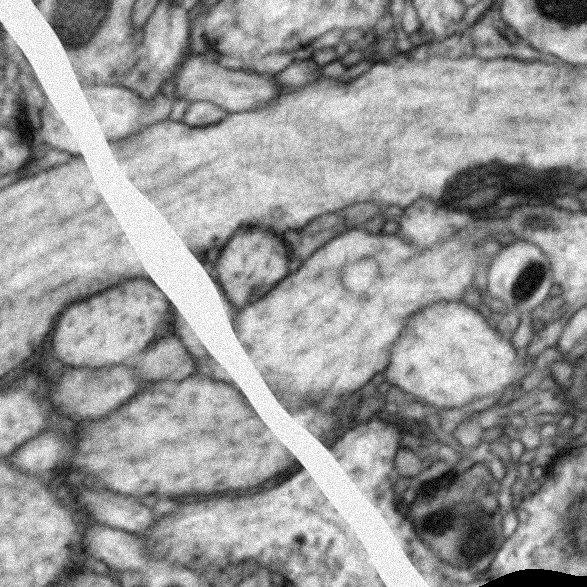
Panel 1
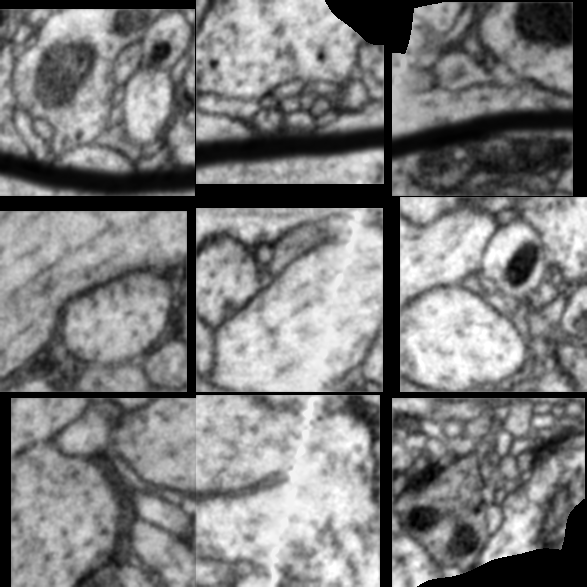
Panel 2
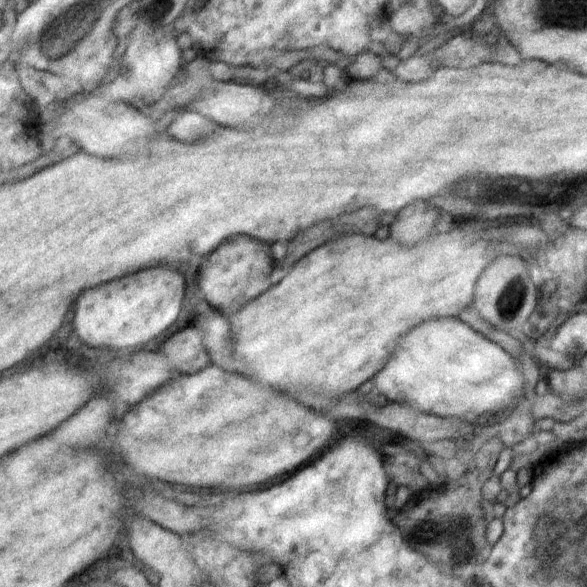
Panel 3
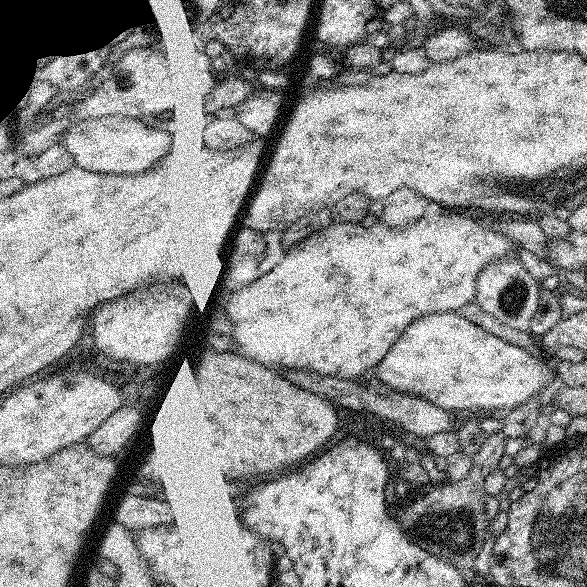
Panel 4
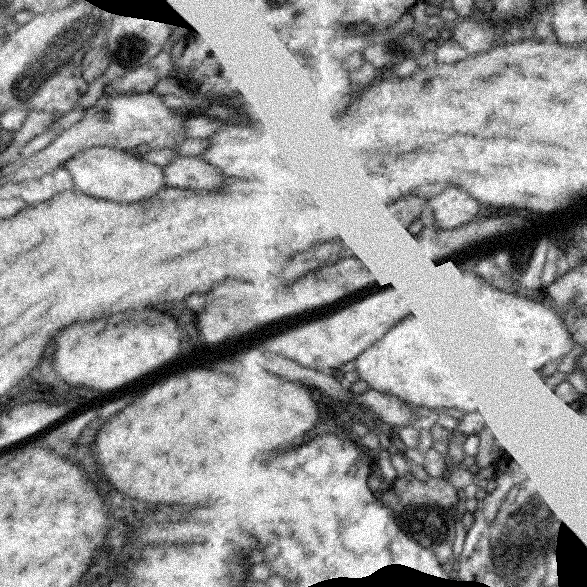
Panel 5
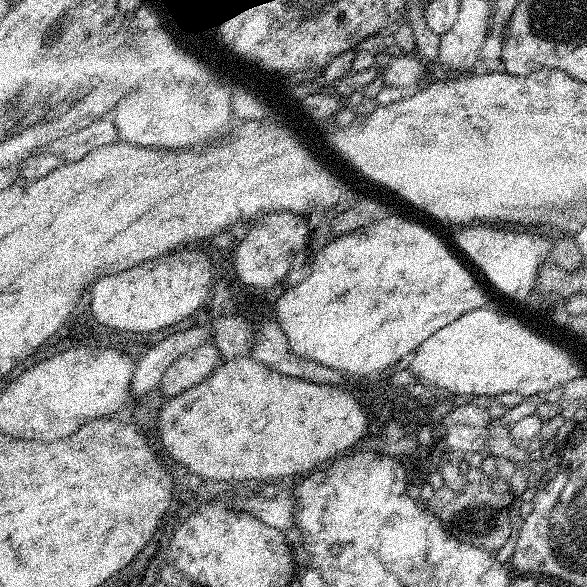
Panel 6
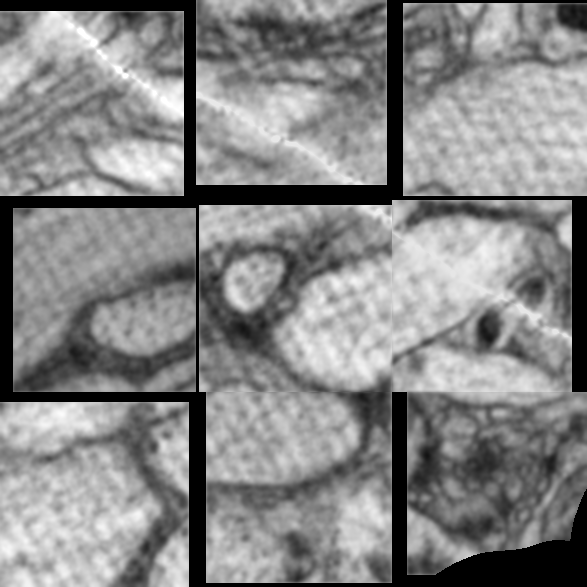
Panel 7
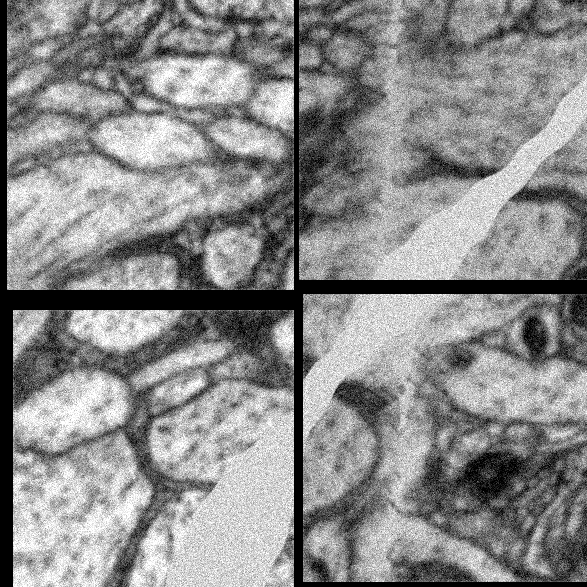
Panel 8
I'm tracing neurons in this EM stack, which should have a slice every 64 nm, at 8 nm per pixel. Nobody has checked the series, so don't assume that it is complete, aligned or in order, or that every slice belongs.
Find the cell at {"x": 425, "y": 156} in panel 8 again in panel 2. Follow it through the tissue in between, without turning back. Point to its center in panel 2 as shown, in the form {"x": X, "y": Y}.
{"x": 423, "y": 201}

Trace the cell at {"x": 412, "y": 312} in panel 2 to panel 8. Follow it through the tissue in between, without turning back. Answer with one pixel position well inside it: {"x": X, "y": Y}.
{"x": 493, "y": 386}

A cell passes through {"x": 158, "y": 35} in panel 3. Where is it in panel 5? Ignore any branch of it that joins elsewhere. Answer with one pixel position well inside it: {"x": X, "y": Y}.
{"x": 122, "y": 121}

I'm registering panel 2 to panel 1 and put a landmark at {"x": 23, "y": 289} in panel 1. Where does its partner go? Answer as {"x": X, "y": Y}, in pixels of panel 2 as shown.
{"x": 24, "y": 283}

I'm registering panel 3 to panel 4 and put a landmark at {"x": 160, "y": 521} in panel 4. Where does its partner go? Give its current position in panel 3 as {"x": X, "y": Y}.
{"x": 203, "y": 524}

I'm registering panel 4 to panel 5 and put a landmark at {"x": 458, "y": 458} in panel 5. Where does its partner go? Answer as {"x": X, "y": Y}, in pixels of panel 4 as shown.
{"x": 492, "y": 460}

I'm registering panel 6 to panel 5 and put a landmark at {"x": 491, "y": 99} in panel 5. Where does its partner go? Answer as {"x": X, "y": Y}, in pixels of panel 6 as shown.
{"x": 430, "y": 132}

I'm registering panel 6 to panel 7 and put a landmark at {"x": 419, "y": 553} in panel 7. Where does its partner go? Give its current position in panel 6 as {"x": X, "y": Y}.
{"x": 420, "y": 550}

